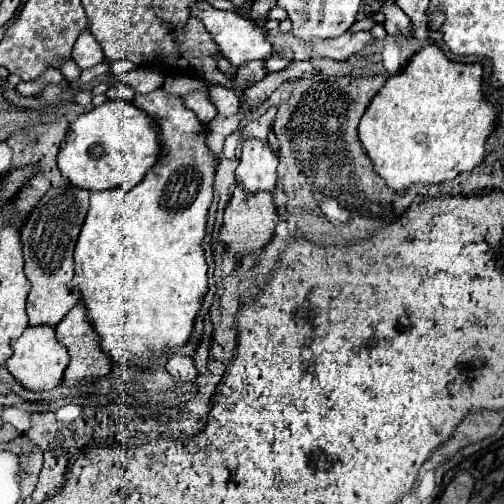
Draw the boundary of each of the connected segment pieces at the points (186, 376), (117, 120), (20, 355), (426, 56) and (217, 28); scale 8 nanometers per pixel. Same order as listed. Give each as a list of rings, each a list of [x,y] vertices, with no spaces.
[[[179,354],[171,356],[171,358],[167,360],[167,372],[169,372],[173,378],[177,378],[179,382],[191,382],[191,380],[197,378],[195,362],[193,362],[193,358],[189,358],[189,356],[179,356]]]
[[[107,100],[81,114],[71,126],[57,154],[57,166],[71,184],[79,188],[107,190],[121,186],[131,190],[157,164],[161,156],[159,128],[151,116],[125,100]]]
[[[29,326],[21,338],[11,342],[13,356],[7,360],[7,370],[13,378],[27,390],[33,392],[51,392],[61,380],[67,368],[67,350],[55,342],[55,330],[47,326]]]
[[[427,44],[409,60],[405,70],[391,76],[373,96],[359,122],[359,140],[373,160],[375,172],[389,188],[403,192],[413,184],[439,184],[453,180],[457,174],[479,166],[485,156],[485,142],[495,128],[497,112],[499,108],[485,100],[481,64],[453,62],[437,44]]]
[[[195,2],[191,6],[191,16],[199,18],[207,32],[211,34],[211,38],[217,42],[217,46],[221,48],[221,54],[237,68],[249,60],[267,60],[271,54],[273,54],[273,46],[271,42],[267,40],[267,32],[257,24],[253,22],[251,18],[247,16],[241,16],[237,12],[231,12],[231,10],[219,10],[219,8],[213,8],[211,4],[207,2]]]

